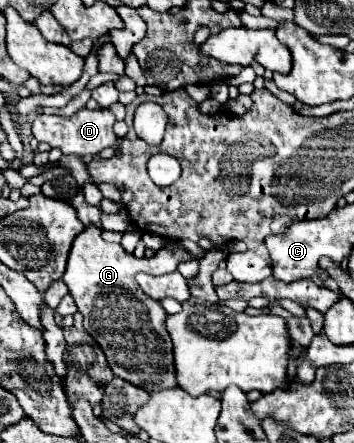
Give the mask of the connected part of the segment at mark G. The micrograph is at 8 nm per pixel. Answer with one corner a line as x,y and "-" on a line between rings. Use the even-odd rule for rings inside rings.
87,226
81,236
73,242
69,252
67,270
63,282
69,288
79,312
83,314
85,330
99,342
107,362
117,378
129,380
147,392
157,392
159,388
177,388
175,364
173,364
173,344
165,328
167,312
163,306
149,298
135,282
137,272
145,274
165,274
175,272
181,262
199,260
201,256
189,254
183,246
159,250
153,258
135,258
125,252
121,244
109,244
101,238
101,230

